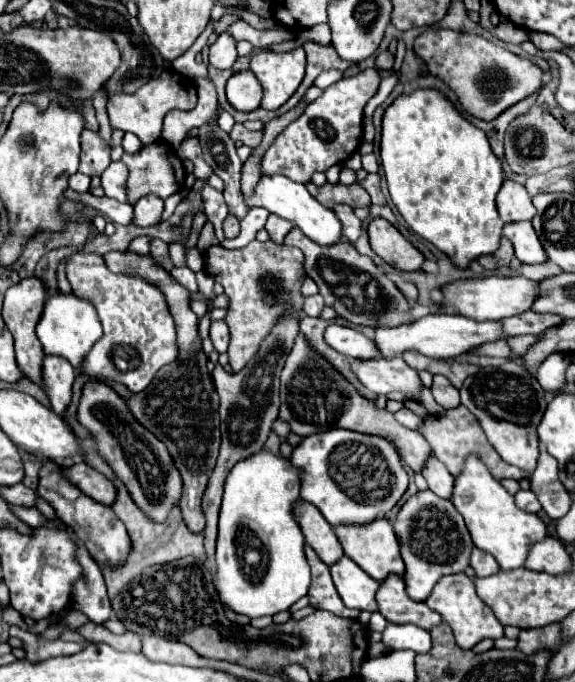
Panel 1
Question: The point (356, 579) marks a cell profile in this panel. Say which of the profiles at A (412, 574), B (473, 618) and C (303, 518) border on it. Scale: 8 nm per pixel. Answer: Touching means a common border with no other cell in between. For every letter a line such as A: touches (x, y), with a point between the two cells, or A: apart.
A: apart
B: apart
C: touches (337, 561)

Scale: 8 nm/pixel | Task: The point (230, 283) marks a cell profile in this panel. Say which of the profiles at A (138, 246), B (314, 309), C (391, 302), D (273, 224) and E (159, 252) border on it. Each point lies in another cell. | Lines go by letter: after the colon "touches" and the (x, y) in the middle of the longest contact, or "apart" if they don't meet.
A: apart
B: touches (303, 306)
C: touches (302, 253)
D: touches (275, 241)
E: apart

